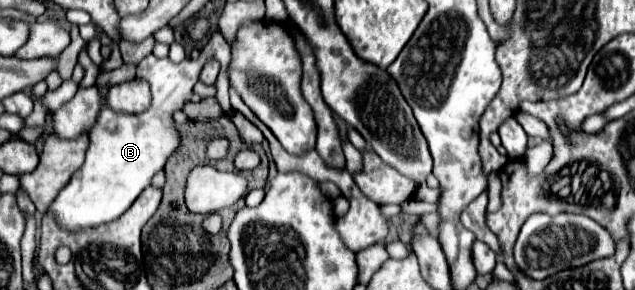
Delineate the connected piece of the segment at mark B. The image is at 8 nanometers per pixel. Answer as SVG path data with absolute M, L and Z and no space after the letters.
M220 31L211 33L211 38L206 43L205 49L200 53L200 59L192 60L186 57L180 63L172 63L168 57L166 59L158 59L154 55L148 55L148 57L144 57L138 63L136 77L143 77L147 80L152 96L150 109L146 113L142 113L142 115L120 115L120 113L112 113L106 107L106 91L108 89L100 89L100 93L102 93L102 113L100 113L94 129L88 135L90 137L90 145L88 145L88 151L86 151L86 161L82 163L82 167L72 175L72 179L68 181L68 185L58 193L58 197L46 209L46 215L52 215L52 219L56 221L56 225L60 225L62 229L66 229L68 233L78 233L78 231L82 231L86 227L98 227L98 225L104 225L104 223L110 223L110 221L118 219L136 201L136 197L150 185L152 175L156 171L160 171L164 167L166 159L176 151L176 147L178 147L178 133L174 129L172 113L176 109L182 109L182 105L192 99L192 87L198 81L198 75L200 75L202 68L206 65L206 61L212 58L217 59L221 63L221 69L223 70L221 107L227 113L227 111L232 109L229 100L230 83L227 71L230 65L230 47L222 39Z

